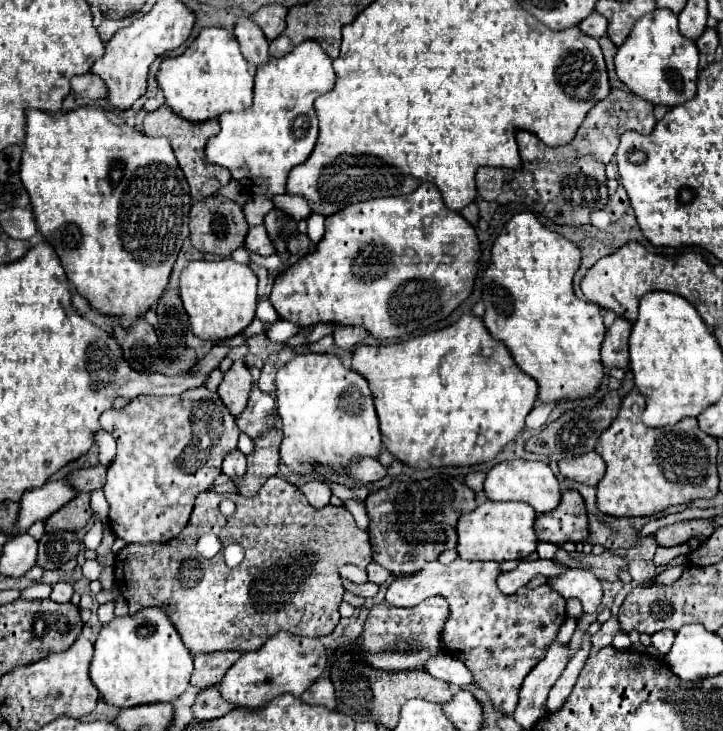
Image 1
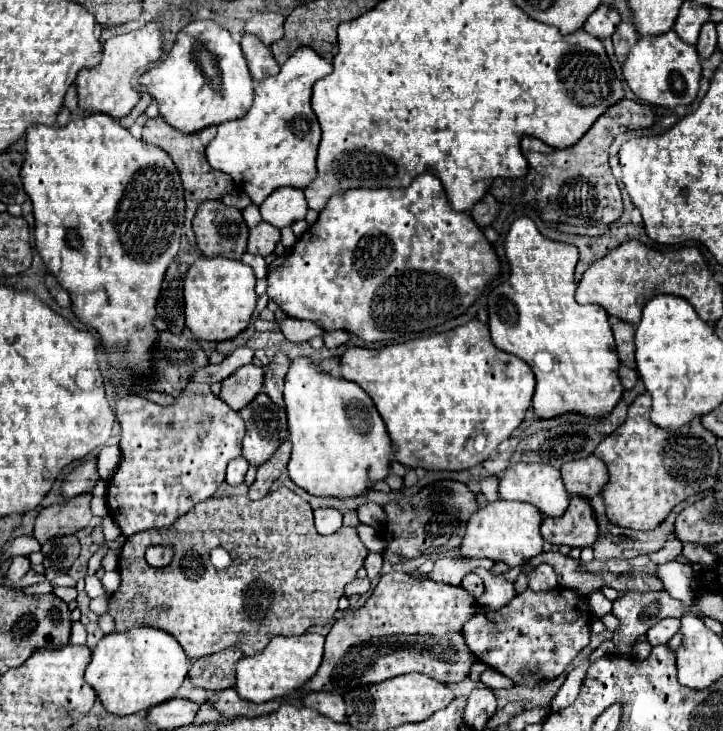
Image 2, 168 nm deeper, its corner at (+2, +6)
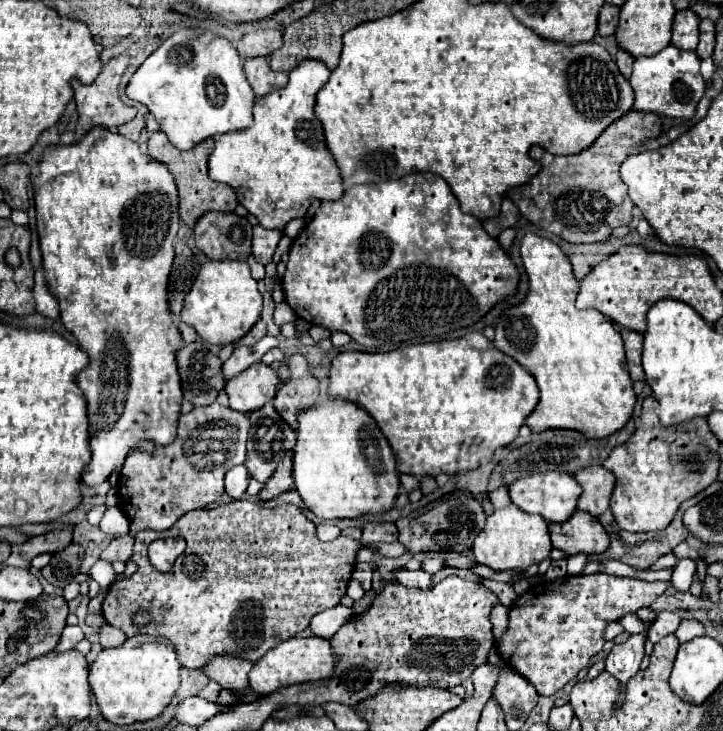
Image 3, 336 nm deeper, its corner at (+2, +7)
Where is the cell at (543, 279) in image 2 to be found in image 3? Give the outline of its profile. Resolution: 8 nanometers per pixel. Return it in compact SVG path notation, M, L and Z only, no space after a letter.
M528 233L520 245L524 269L530 277L526 299L496 323L494 345L512 357L538 383L540 401L526 425L532 433L546 429L574 429L592 439L608 437L630 421L636 393L628 375L624 343L612 321L596 309L578 311L574 307L578 281L562 249L534 233Z

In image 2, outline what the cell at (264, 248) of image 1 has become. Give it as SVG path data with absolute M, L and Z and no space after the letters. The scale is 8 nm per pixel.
M260 222L256 228L250 230L248 236L248 252L268 256L274 252L276 242L280 240L280 230L270 226L268 222Z

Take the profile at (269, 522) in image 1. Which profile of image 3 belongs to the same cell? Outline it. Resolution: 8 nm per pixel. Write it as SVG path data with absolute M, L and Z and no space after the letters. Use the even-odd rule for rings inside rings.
M242 499L224 503L210 511L196 509L184 513L184 517L180 517L180 521L166 531L166 537L174 535L186 539L186 551L166 573L154 569L148 559L148 545L154 539L160 539L160 533L144 531L136 535L132 561L138 563L138 571L128 579L110 585L104 595L102 615L108 625L122 629L128 637L144 633L172 641L178 661L190 669L204 667L212 655L244 657L254 663L278 643L304 631L316 613L336 607L346 595L358 553L358 541L344 535L328 543L318 541L316 525L294 505L266 509L256 501ZM138 609L146 609L152 615L152 623L144 629L132 625L132 615Z

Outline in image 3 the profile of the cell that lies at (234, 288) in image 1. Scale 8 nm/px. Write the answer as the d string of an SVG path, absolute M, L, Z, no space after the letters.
M206 261L188 291L182 307L182 321L196 329L208 343L234 343L244 337L262 313L262 295L244 261Z

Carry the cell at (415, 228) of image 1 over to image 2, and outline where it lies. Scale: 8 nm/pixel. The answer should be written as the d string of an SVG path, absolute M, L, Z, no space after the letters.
M426 172L426 174L416 176L412 180L412 184L406 186L406 188L376 188L376 190L356 188L356 190L348 190L348 192L332 196L328 200L328 204L324 206L324 210L320 212L316 224L312 228L308 228L304 232L304 236L294 244L292 254L278 268L270 270L266 294L290 318L312 320L312 322L318 322L324 330L346 330L346 332L356 334L358 338L362 338L366 342L380 342L380 340L400 340L400 338L430 330L430 328L434 328L438 324L444 324L450 318L460 316L478 298L478 294L484 290L488 280L494 280L494 276L498 272L500 272L500 264L498 264L496 252L492 250L490 242L484 238L482 230L476 226L476 222L470 218L470 214L456 212L448 204L446 192L444 192L438 176Z

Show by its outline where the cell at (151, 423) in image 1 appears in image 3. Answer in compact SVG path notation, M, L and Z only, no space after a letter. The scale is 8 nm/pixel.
M220 403L194 407L192 413L180 415L178 437L154 453L142 449L132 451L118 479L118 507L130 519L130 535L144 529L166 531L178 517L188 511L204 509L224 495L224 475L246 459L246 439L250 421L246 413L238 413Z

